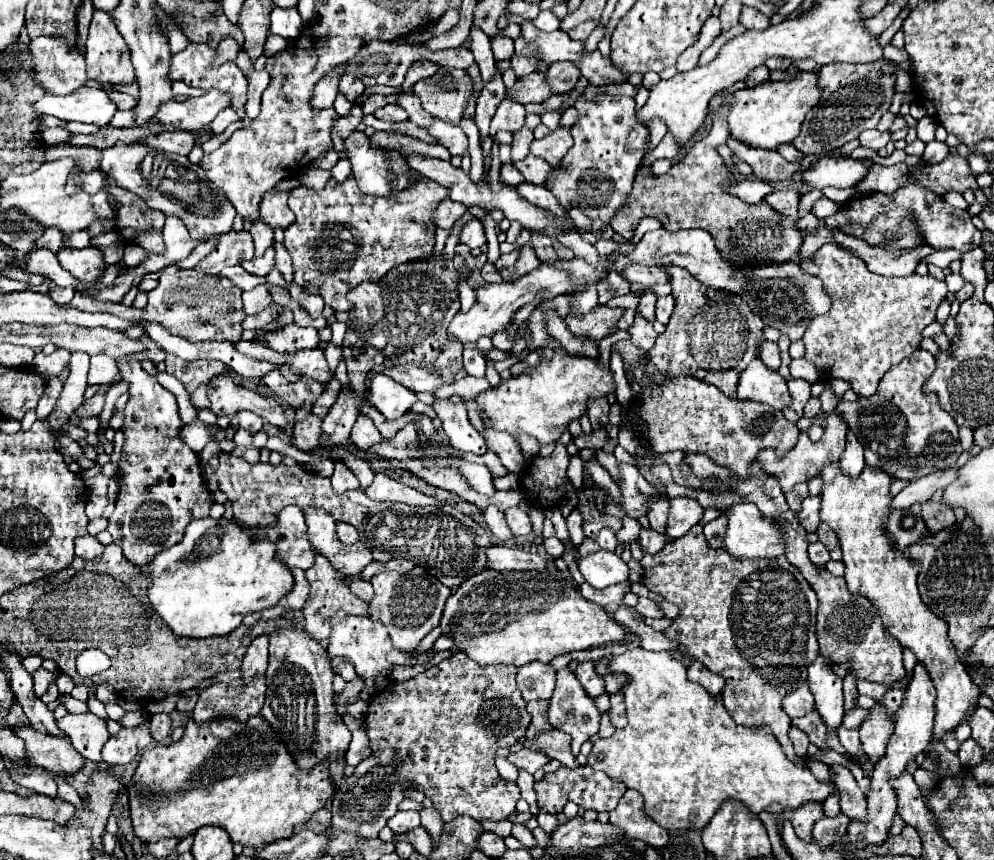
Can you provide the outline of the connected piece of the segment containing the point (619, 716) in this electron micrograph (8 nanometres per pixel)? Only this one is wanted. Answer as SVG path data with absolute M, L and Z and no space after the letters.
M621 692L611 694L609 718L611 718L611 724L613 724L615 728L623 728L623 726L627 724L627 716L625 716L625 702L623 702L623 694L621 694Z

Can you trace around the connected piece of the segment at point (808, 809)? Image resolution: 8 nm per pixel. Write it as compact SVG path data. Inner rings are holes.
M807 802L799 808L791 808L791 810L785 810L781 816L779 816L779 824L783 820L789 820L797 832L799 838L803 840L811 840L811 830L813 830L813 824L823 818L823 802Z

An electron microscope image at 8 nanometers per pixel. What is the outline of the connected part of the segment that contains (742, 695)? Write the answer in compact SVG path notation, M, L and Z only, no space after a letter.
M697 526L691 528L683 538L667 542L657 554L645 554L641 558L641 566L643 584L681 610L681 614L663 634L679 644L681 654L703 662L709 670L727 678L723 690L723 706L733 716L733 720L755 730L763 726L769 728L777 742L783 746L787 758L799 766L805 766L805 760L795 754L793 744L787 736L791 718L783 712L781 706L781 700L787 696L789 690L793 690L795 682L807 680L807 666L819 654L815 638L817 596L807 580L801 576L801 572L785 556L737 560L721 548L711 550L707 546L703 530Z

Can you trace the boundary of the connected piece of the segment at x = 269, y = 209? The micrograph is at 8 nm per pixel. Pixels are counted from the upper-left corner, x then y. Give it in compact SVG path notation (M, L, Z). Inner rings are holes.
M269 190L263 196L261 202L261 218L271 226L271 228L287 228L289 224L295 222L295 214L287 206L287 192L283 190Z

